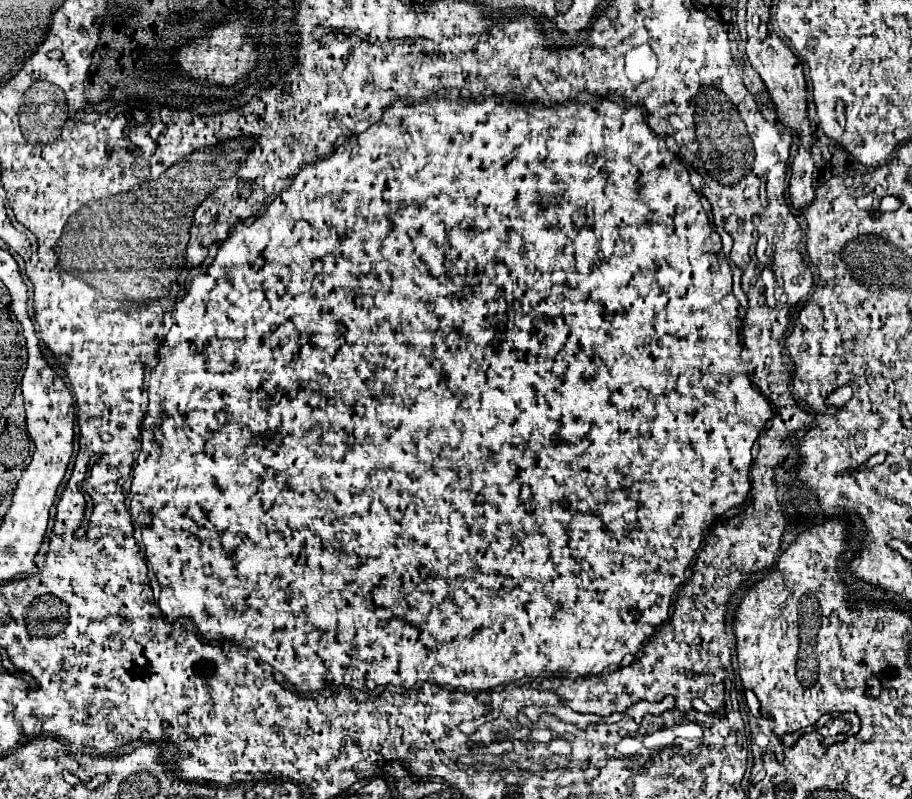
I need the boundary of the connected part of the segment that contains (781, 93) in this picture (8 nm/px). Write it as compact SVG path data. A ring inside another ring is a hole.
M761 23L759 27L749 27L747 33L749 33L747 39L749 63L765 81L779 121L795 131L807 127L807 91L805 91L801 61L791 53L791 49L783 43L783 39L771 29L771 25Z

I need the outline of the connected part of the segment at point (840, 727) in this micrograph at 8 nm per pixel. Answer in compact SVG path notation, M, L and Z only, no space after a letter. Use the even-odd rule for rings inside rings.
M832 718L827 724L818 730L823 738L838 734L847 733L850 723L843 718Z

